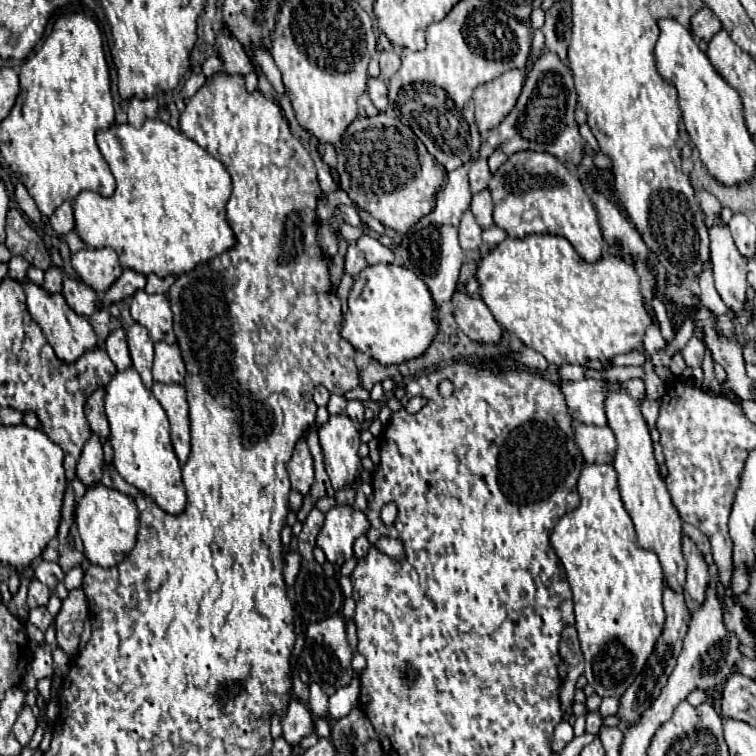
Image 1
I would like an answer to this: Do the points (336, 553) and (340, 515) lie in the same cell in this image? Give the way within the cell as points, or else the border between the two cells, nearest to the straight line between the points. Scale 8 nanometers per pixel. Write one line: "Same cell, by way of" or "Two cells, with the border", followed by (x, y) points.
Same cell, by way of (334, 532)

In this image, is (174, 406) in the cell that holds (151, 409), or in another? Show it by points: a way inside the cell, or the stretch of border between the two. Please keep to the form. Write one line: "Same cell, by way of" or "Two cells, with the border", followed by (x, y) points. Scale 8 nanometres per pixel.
Two cells, with the border (151, 389), (153, 396), (157, 398), (163, 410), (167, 413), (170, 422), (171, 442), (180, 465), (182, 465)

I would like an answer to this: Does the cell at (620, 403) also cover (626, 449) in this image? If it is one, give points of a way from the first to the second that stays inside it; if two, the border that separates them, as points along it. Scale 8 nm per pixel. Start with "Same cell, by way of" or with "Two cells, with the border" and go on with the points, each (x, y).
Same cell, by way of (616, 423)

